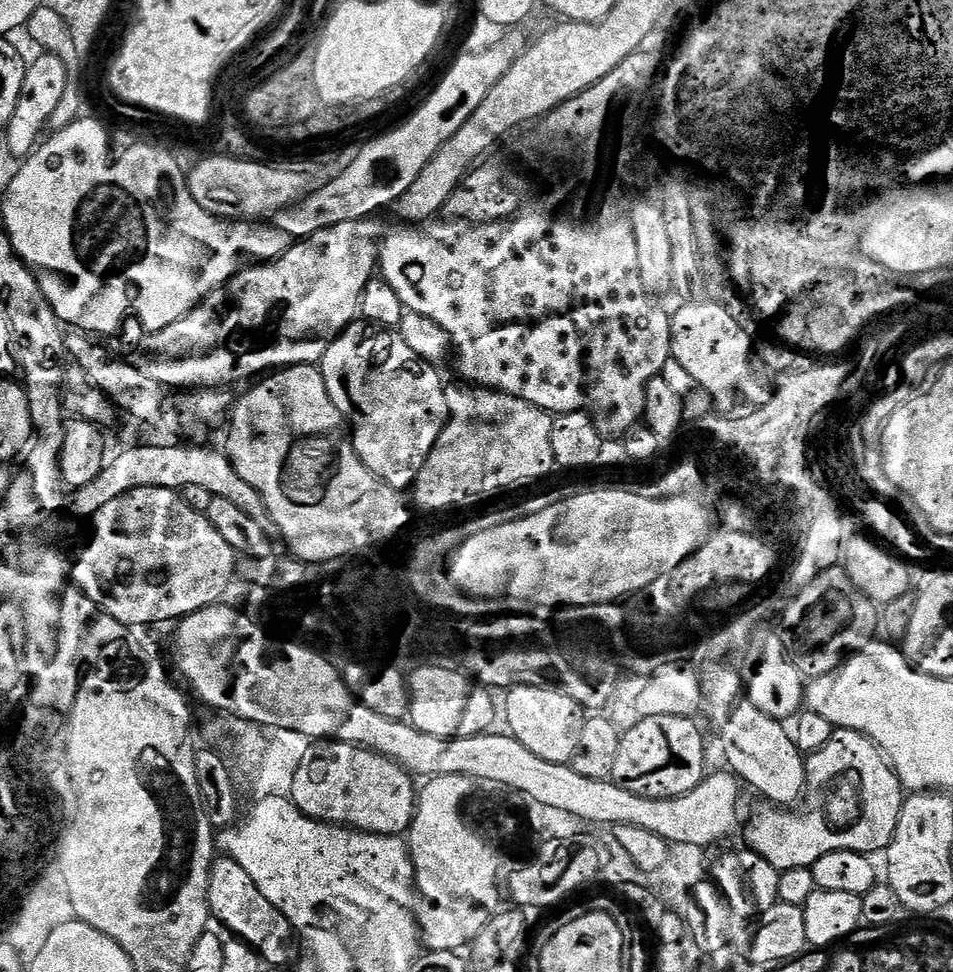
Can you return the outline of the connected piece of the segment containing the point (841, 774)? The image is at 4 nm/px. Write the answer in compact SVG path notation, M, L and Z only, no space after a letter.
M838 728L833 731L832 740L826 742L822 750L811 753L804 764L808 812L800 813L787 807L761 807L758 810L758 818L750 818L743 829L744 836L748 839L747 847L762 858L766 858L770 866L780 869L781 872L791 868L811 868L814 862L818 862L818 858L831 852L850 850L873 854L872 852L883 853L888 849L894 838L894 830L898 826L906 792L880 747L869 736L849 728Z

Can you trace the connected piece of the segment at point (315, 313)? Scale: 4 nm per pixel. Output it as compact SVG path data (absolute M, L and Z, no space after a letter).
M375 219L351 220L350 222L338 222L329 228L323 228L315 232L313 236L307 236L304 240L293 243L286 251L271 262L253 264L250 268L243 268L236 276L232 276L221 288L213 290L206 299L201 300L190 314L178 318L170 326L166 326L157 332L147 333L144 341L133 350L130 360L135 366L155 382L163 384L168 390L173 388L192 388L191 390L203 390L205 388L227 389L228 384L236 384L239 380L251 381L253 378L263 377L273 370L291 368L294 364L316 364L324 359L326 350L337 340L341 332L353 323L361 315L360 299L364 296L366 286L374 277L378 268L378 241L381 239L382 231L376 225Z

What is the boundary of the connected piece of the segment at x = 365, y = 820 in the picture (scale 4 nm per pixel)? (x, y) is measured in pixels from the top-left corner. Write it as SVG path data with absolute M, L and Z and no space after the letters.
M322 740L306 750L306 756L298 765L298 774L294 774L290 799L302 814L324 824L403 837L416 813L417 795L417 781L401 764L356 744Z

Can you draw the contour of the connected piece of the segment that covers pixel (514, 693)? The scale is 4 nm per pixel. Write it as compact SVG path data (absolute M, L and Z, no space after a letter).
M518 686L507 689L508 696L502 700L502 716L508 719L507 731L526 750L538 754L538 758L546 758L546 762L558 762L559 764L571 764L574 758L574 749L578 747L582 735L582 726L586 719L586 709L574 698L566 698L553 688L544 686Z

